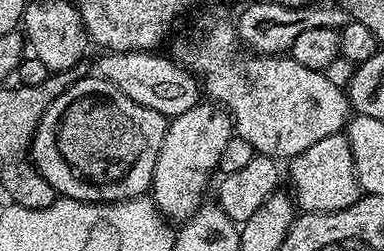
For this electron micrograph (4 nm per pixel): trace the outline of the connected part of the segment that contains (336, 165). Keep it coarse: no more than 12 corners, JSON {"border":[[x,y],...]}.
{"border":[[344,132],[288,159],[298,211],[339,212],[363,197]]}

